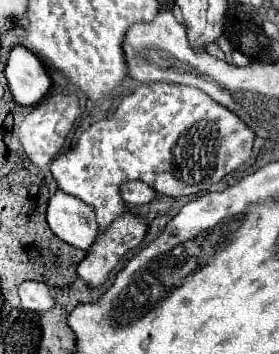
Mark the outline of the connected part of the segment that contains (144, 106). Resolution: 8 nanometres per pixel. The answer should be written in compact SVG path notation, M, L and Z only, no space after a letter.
M147 83L123 97L111 119L101 119L83 131L77 139L77 145L51 163L51 173L61 191L79 197L83 203L95 209L99 235L103 235L103 231L107 231L107 227L119 215L129 211L123 203L123 197L119 197L119 187L123 183L139 179L155 191L171 197L207 193L213 183L221 181L231 171L237 171L251 157L253 139L255 133L235 113L215 103L203 91L173 83Z

